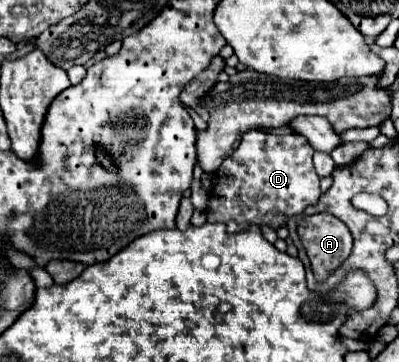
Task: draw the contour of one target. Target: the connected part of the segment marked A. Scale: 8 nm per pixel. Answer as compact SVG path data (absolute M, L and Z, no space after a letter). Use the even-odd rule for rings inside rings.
M330 213L304 217L298 223L298 235L318 283L334 273L352 251L353 238L348 227Z

